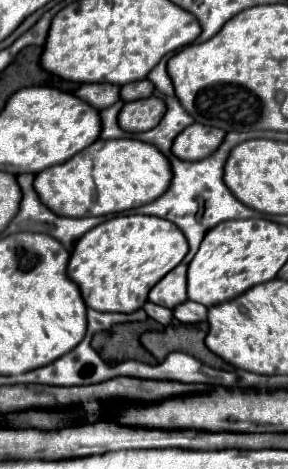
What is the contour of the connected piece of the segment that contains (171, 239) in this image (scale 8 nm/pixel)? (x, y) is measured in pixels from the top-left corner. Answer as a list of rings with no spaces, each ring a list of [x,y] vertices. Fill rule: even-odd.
[[[128,214],[110,218],[86,232],[74,246],[66,274],[78,284],[82,300],[98,312],[136,312],[148,300],[148,292],[188,252],[188,242],[178,226],[158,216]]]

